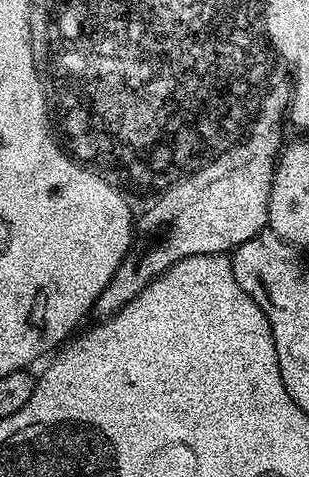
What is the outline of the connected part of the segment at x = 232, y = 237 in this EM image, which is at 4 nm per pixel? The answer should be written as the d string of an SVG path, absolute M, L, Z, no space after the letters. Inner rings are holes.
M291 86L276 88L264 103L264 114L260 115L247 146L228 152L195 178L181 183L157 204L151 214L144 216L137 252L133 252L133 256L120 268L119 275L112 280L112 286L98 293L94 308L97 320L103 321L118 314L160 268L170 270L178 261L195 255L231 253L267 228L272 173L278 166L280 152L286 143L284 123L286 127L291 105Z

